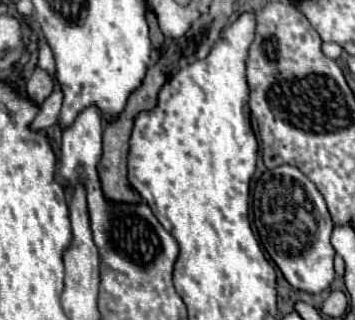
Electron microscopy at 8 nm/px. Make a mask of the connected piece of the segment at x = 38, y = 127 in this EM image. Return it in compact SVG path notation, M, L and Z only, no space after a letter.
M54 88L54 92L38 106L38 116L32 120L30 128L34 132L42 132L42 130L54 126L58 120L58 114L60 114L60 106L62 106L62 92L58 88Z

